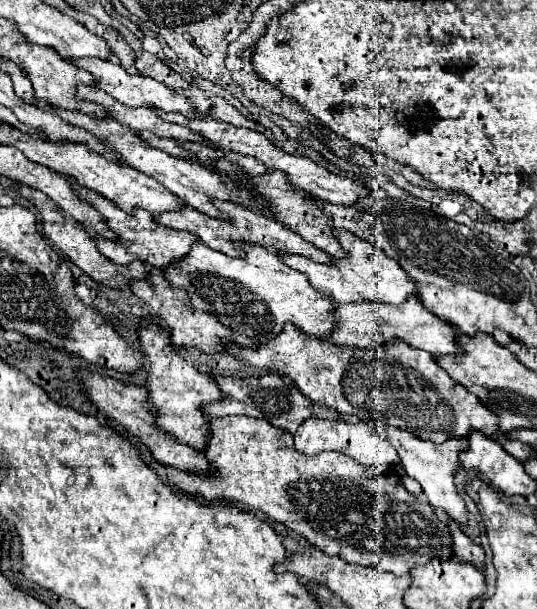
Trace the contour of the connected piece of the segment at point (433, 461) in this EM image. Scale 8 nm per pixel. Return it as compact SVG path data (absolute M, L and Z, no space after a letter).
M388 427L388 437L390 437L390 443L394 445L394 449L396 449L398 455L400 455L400 461L402 461L406 473L422 485L422 491L426 493L428 503L430 503L432 507L444 509L446 515L448 515L452 521L456 521L456 523L460 523L460 525L466 525L466 523L468 523L468 511L466 511L464 499L458 495L458 489L456 489L456 485L454 485L454 475L458 473L458 467L460 467L458 455L468 449L468 441L466 441L466 439L448 439L446 443L436 445L436 443L420 441L420 439L418 439L416 435L412 435L410 431L394 429L394 427Z

